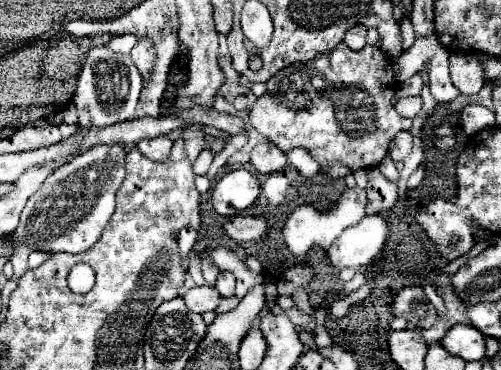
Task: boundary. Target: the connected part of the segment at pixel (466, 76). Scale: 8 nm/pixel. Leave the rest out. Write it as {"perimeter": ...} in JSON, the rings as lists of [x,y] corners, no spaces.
{"perimeter":[[[450,53],[450,77],[464,95],[476,95],[484,87],[484,73],[474,53]]]}

